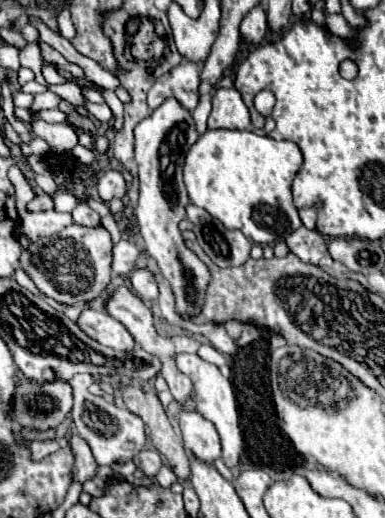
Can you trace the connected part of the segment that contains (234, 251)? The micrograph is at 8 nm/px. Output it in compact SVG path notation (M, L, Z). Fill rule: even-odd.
M193 203L187 205L187 219L193 223L197 243L215 265L237 267L249 259L251 243L241 231L227 229L219 219L213 219L213 215Z

